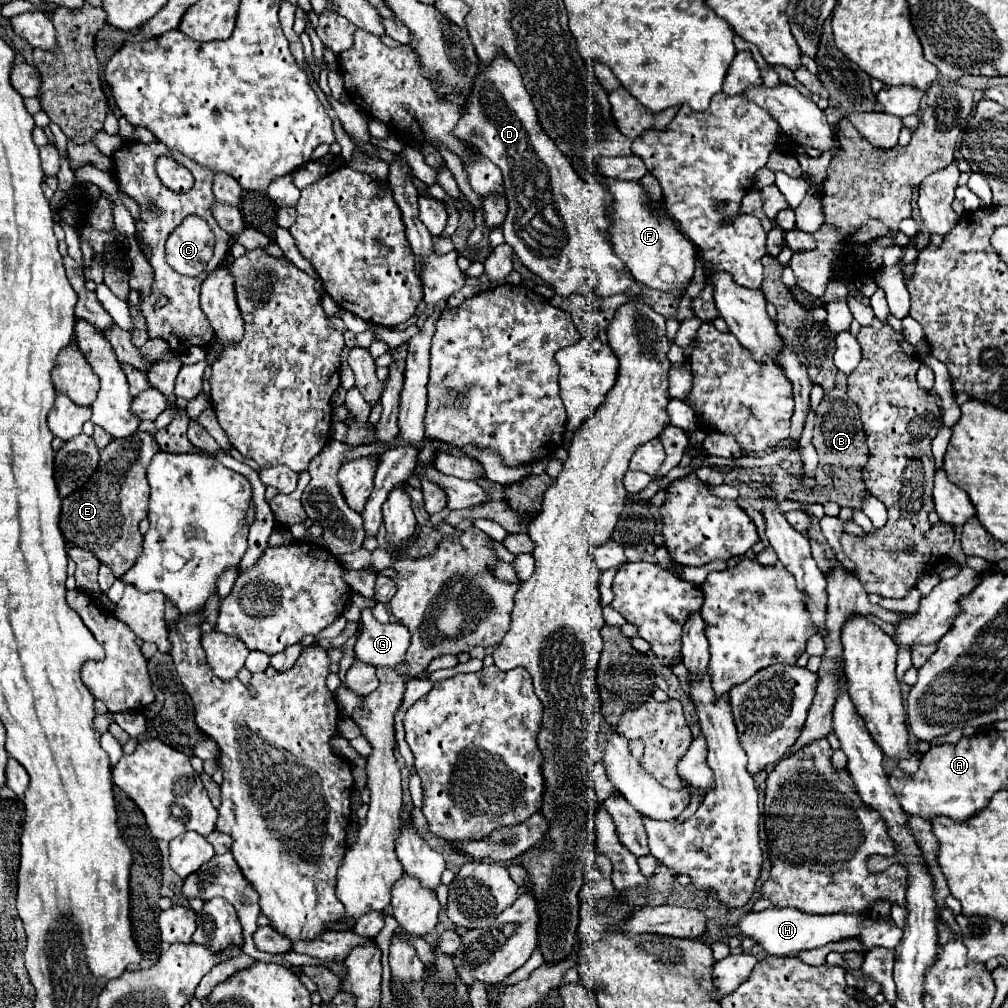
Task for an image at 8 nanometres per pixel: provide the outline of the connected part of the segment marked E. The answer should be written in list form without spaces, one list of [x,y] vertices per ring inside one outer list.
[[[143,430],[131,436],[131,440],[113,440],[109,446],[99,450],[99,466],[91,480],[61,502],[59,528],[65,542],[93,552],[99,562],[111,568],[115,578],[123,576],[123,572],[135,564],[143,548],[139,522],[147,516],[149,500],[145,470],[157,450],[159,446],[153,436]]]

